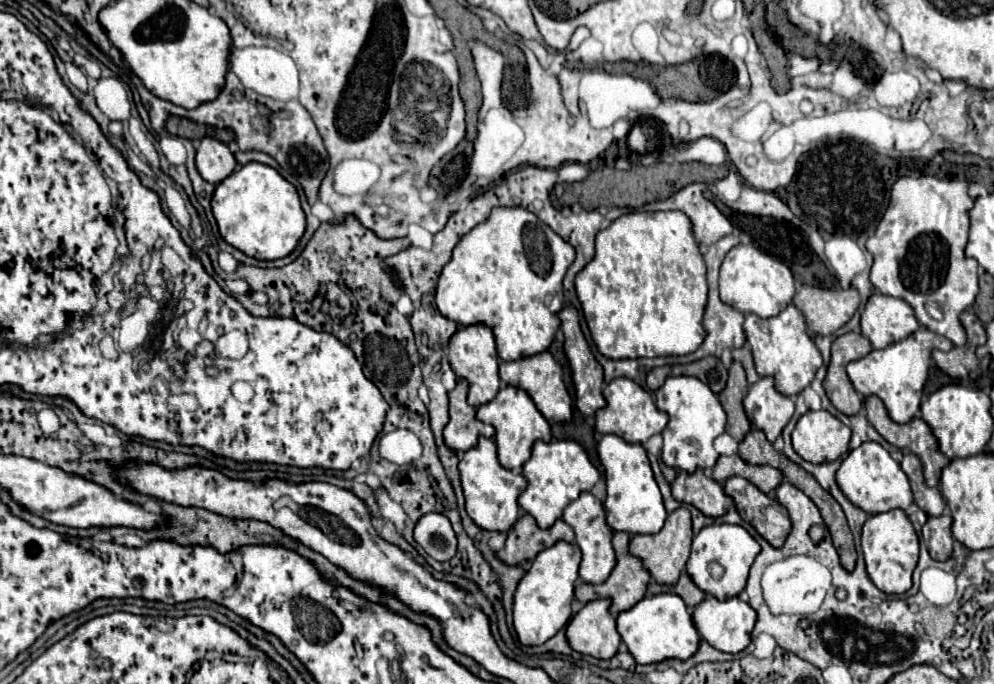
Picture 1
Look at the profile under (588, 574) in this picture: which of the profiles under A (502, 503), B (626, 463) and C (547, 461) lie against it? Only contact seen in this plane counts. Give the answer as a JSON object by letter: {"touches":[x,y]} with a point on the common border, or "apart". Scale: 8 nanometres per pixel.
{"A":"apart","B":{"touches":[605,518]},"C":{"touches":[573,501]}}

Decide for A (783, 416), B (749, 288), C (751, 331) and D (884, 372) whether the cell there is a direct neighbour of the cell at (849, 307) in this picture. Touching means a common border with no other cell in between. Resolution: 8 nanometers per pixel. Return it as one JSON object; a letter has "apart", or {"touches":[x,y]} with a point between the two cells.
{"A":"apart","B":{"touches":[794,294]},"C":{"touches":[804,319]},"D":"apart"}

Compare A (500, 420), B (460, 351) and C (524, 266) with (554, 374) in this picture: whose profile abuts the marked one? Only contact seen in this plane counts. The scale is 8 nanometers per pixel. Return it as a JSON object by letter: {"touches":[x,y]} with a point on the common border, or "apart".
{"A":{"touches":[530,399]},"B":{"touches":[498,372]},"C":{"touches":[523,357]}}

